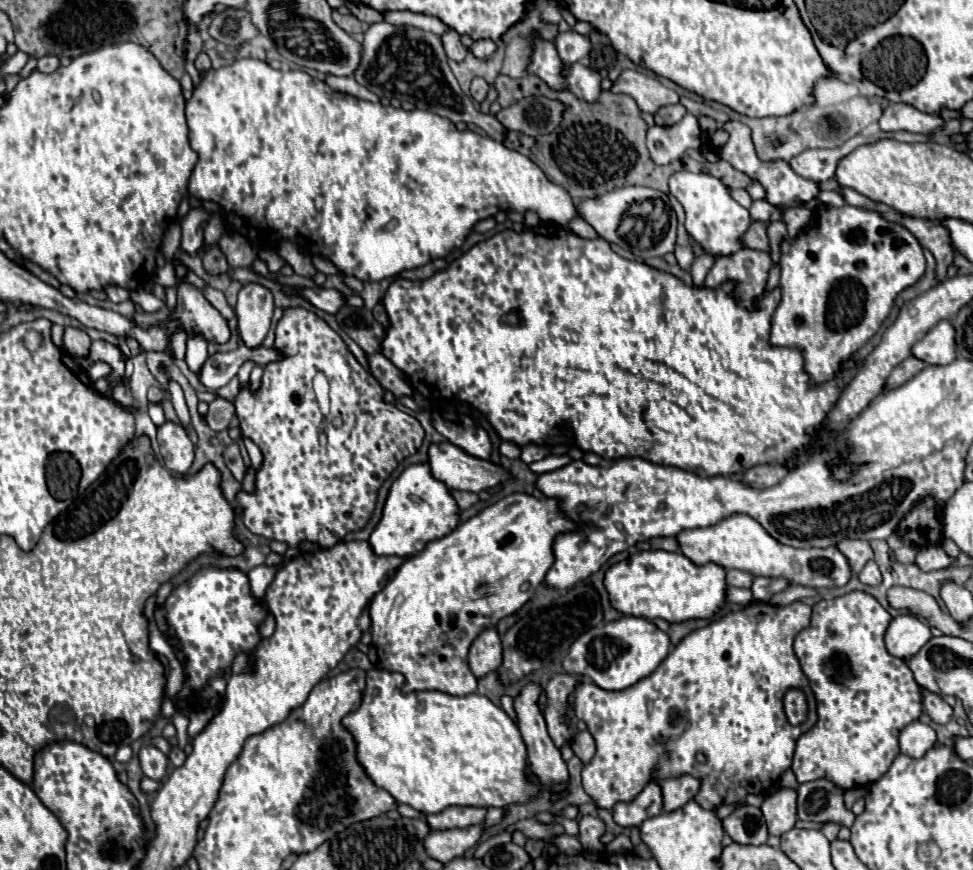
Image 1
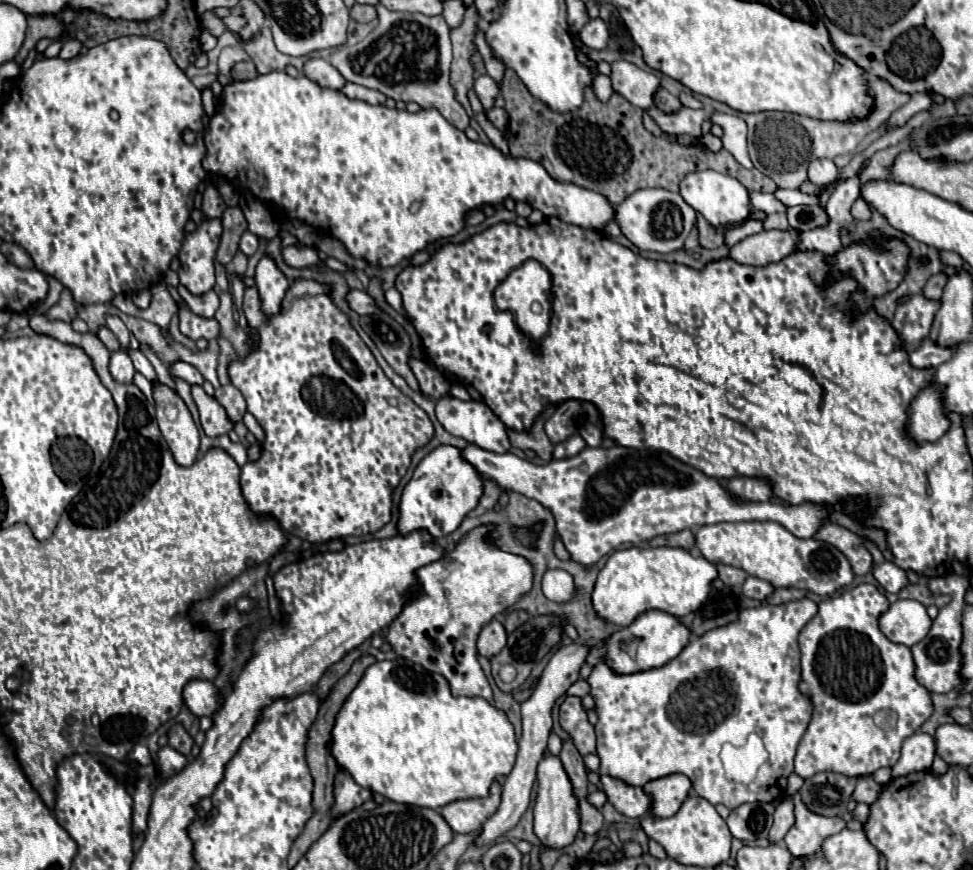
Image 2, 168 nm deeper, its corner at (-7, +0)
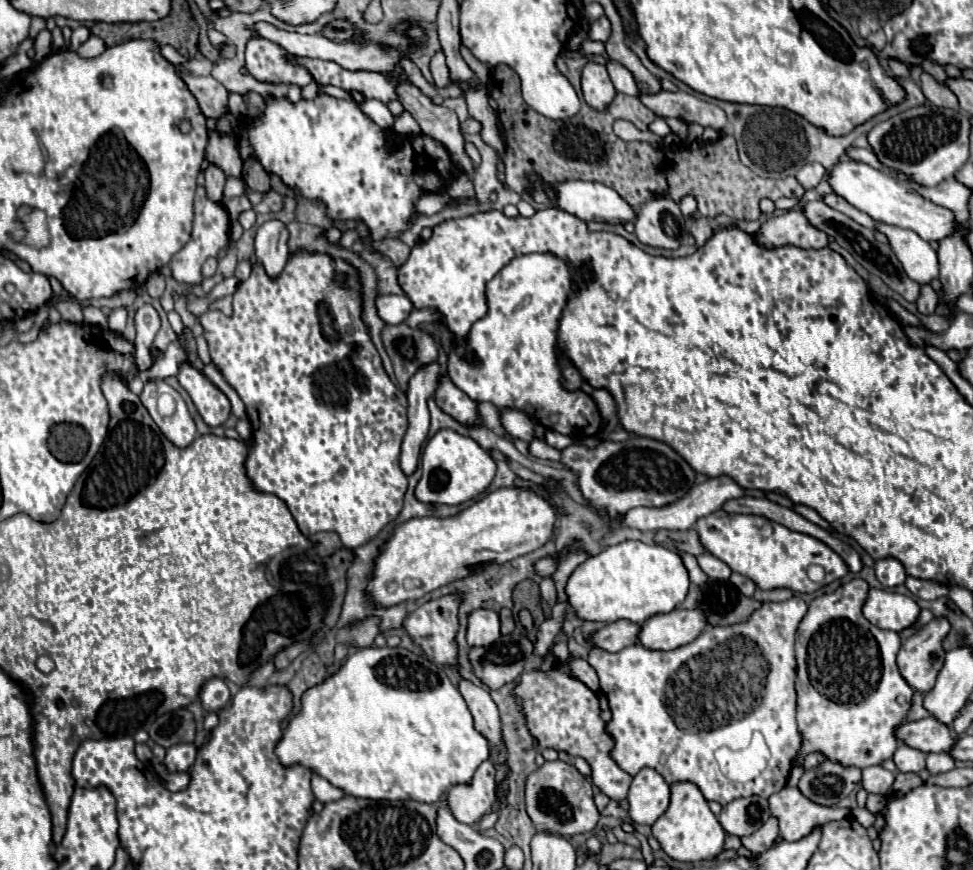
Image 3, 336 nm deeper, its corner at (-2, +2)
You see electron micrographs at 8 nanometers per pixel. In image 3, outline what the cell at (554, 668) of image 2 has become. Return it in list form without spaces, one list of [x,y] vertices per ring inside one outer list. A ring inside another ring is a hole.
[[[620,619],[620,621],[608,623],[600,631],[596,631],[592,641],[594,641],[596,647],[602,647],[610,653],[616,653],[616,651],[620,651],[628,645],[634,645],[638,641],[640,629],[642,627],[638,623],[632,623],[628,619]]]

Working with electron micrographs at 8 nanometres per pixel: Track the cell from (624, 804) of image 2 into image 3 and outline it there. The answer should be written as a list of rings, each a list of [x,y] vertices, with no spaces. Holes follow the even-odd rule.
[[[558,663],[550,671],[528,671],[522,673],[512,695],[520,699],[522,713],[526,717],[526,727],[530,735],[538,741],[538,749],[552,747],[556,751],[566,751],[568,755],[578,755],[592,767],[594,785],[614,801],[626,799],[632,777],[618,767],[612,759],[614,739],[606,731],[606,723],[600,717],[600,701],[594,691],[590,691],[580,679],[570,675],[570,669]]]

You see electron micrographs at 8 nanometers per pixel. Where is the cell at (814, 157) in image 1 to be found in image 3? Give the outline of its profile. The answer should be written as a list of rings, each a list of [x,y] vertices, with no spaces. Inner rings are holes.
[[[808,163],[796,173],[796,179],[804,189],[814,189],[822,181],[824,173],[826,173],[826,169],[820,163]]]

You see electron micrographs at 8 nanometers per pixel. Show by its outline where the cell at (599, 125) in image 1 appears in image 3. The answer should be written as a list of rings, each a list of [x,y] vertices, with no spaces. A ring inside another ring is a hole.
[[[586,57],[556,59],[558,71],[572,83],[581,100],[580,113],[564,121],[548,119],[544,115],[538,115],[534,109],[530,109],[520,95],[520,77],[514,73],[514,69],[510,69],[508,65],[494,67],[492,79],[488,81],[488,93],[498,103],[498,119],[506,143],[504,175],[506,175],[506,185],[512,191],[520,195],[534,193],[528,175],[536,173],[548,185],[568,181],[568,179],[602,183],[618,191],[618,195],[622,195],[622,199],[626,199],[632,207],[646,203],[652,195],[664,195],[668,199],[680,201],[680,197],[692,193],[698,201],[700,215],[714,217],[718,213],[726,213],[734,221],[758,219],[760,217],[758,201],[762,197],[770,197],[772,201],[776,201],[780,197],[800,199],[804,195],[804,187],[794,177],[762,179],[754,175],[740,161],[732,135],[722,135],[718,141],[706,143],[700,149],[664,147],[656,151],[652,145],[642,141],[634,141],[634,143],[622,141],[612,131],[612,123],[616,119],[632,121],[640,131],[644,131],[654,121],[656,115],[646,105],[642,105],[638,97],[630,97],[624,93],[616,95],[608,111],[594,111],[590,105],[586,105],[581,89],[584,59]]]

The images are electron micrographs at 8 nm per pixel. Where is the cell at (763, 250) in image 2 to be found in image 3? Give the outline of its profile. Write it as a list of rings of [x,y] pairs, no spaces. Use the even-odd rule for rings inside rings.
[[[792,209],[784,215],[768,219],[762,229],[756,233],[758,243],[764,247],[782,247],[794,245],[802,249],[822,249],[828,245],[828,235],[808,223],[804,211]]]

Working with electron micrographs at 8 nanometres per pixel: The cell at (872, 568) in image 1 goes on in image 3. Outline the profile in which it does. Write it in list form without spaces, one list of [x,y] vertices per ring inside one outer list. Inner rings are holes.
[[[892,557],[878,559],[874,569],[876,569],[878,581],[884,587],[896,587],[896,585],[906,581],[906,569],[904,569],[904,565],[898,559],[892,559]]]

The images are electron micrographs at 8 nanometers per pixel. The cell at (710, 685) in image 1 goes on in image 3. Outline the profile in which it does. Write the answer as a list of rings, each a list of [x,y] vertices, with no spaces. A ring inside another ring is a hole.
[[[794,595],[788,601],[764,603],[746,623],[706,627],[698,639],[674,651],[654,651],[642,647],[640,643],[624,647],[618,653],[608,653],[600,647],[592,647],[588,663],[596,669],[600,677],[600,689],[604,691],[612,709],[612,721],[606,725],[606,731],[610,731],[616,741],[612,749],[614,761],[630,775],[636,775],[640,769],[650,767],[658,771],[666,783],[698,783],[706,801],[718,801],[720,805],[726,805],[736,797],[752,797],[758,793],[760,797],[770,797],[772,793],[786,787],[788,773],[802,745],[802,735],[796,725],[794,639],[798,623],[806,611],[808,605],[804,599]],[[754,731],[760,731],[764,735],[772,757],[758,779],[748,783],[734,783],[720,771],[714,759],[714,751],[718,747],[742,745]]]

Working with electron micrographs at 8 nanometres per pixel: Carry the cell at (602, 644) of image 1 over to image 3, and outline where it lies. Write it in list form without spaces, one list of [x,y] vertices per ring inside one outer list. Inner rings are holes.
[[[674,609],[664,615],[652,615],[642,623],[638,635],[648,649],[670,651],[694,641],[706,627],[706,613],[702,609]]]

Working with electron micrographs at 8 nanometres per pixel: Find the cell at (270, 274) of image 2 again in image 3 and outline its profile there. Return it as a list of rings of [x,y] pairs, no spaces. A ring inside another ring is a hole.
[[[270,219],[262,223],[256,233],[254,247],[256,247],[258,261],[266,267],[266,273],[270,277],[280,275],[290,257],[288,227],[278,219]]]

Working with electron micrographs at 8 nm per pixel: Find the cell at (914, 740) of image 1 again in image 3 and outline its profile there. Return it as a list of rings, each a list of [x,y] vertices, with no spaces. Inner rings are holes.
[[[904,743],[894,753],[894,763],[900,773],[918,773],[926,769],[926,755],[918,749],[906,747]]]

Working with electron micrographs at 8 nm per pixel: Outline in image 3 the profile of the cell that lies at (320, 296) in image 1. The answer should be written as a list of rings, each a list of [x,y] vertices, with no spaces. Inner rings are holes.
[[[380,295],[376,301],[380,317],[388,325],[400,325],[408,319],[410,311],[414,309],[412,301],[406,295]]]

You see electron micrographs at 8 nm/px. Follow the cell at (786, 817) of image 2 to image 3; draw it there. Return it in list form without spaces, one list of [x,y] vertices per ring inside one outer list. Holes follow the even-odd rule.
[[[770,817],[756,833],[742,837],[742,845],[752,851],[752,853],[762,853],[766,849],[770,849],[774,845],[774,841],[778,839],[778,821],[774,817]]]

